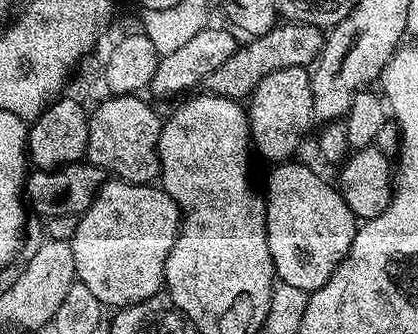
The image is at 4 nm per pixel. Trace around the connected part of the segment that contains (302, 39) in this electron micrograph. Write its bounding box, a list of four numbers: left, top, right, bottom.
[206,23,325,102]

